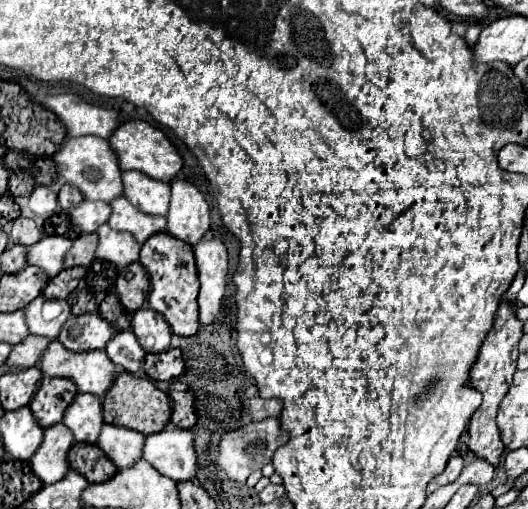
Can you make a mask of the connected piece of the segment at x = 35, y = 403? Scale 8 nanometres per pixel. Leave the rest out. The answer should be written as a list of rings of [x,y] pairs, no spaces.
[[[44,377],[36,395],[30,401],[30,409],[38,423],[46,429],[62,421],[64,411],[78,395],[76,385],[70,379],[52,379]]]

